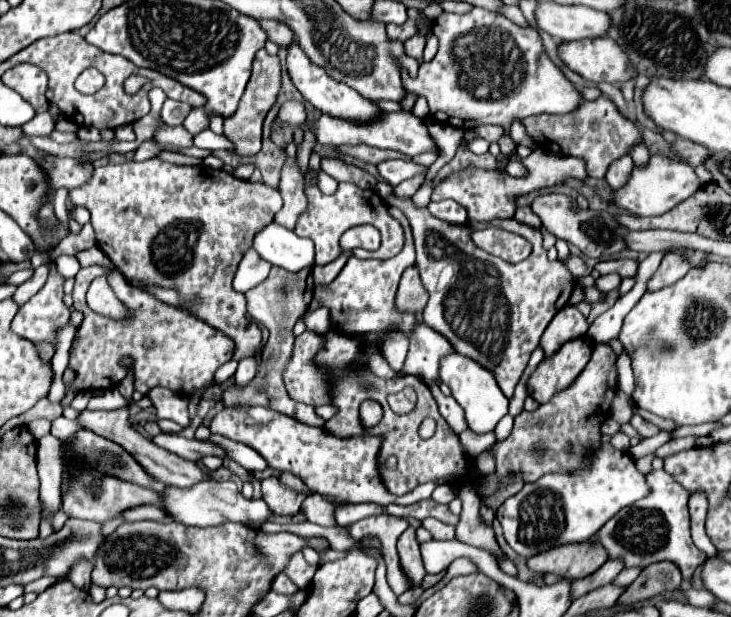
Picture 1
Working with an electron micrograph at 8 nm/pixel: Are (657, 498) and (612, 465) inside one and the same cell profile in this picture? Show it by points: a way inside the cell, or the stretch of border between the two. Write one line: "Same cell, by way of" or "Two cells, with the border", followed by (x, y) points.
Two cells, with the border (589, 541), (589, 538), (592, 538), (593, 534), (600, 530), (601, 526), (617, 514), (619, 510), (644, 498), (644, 495), (650, 492), (646, 475)

